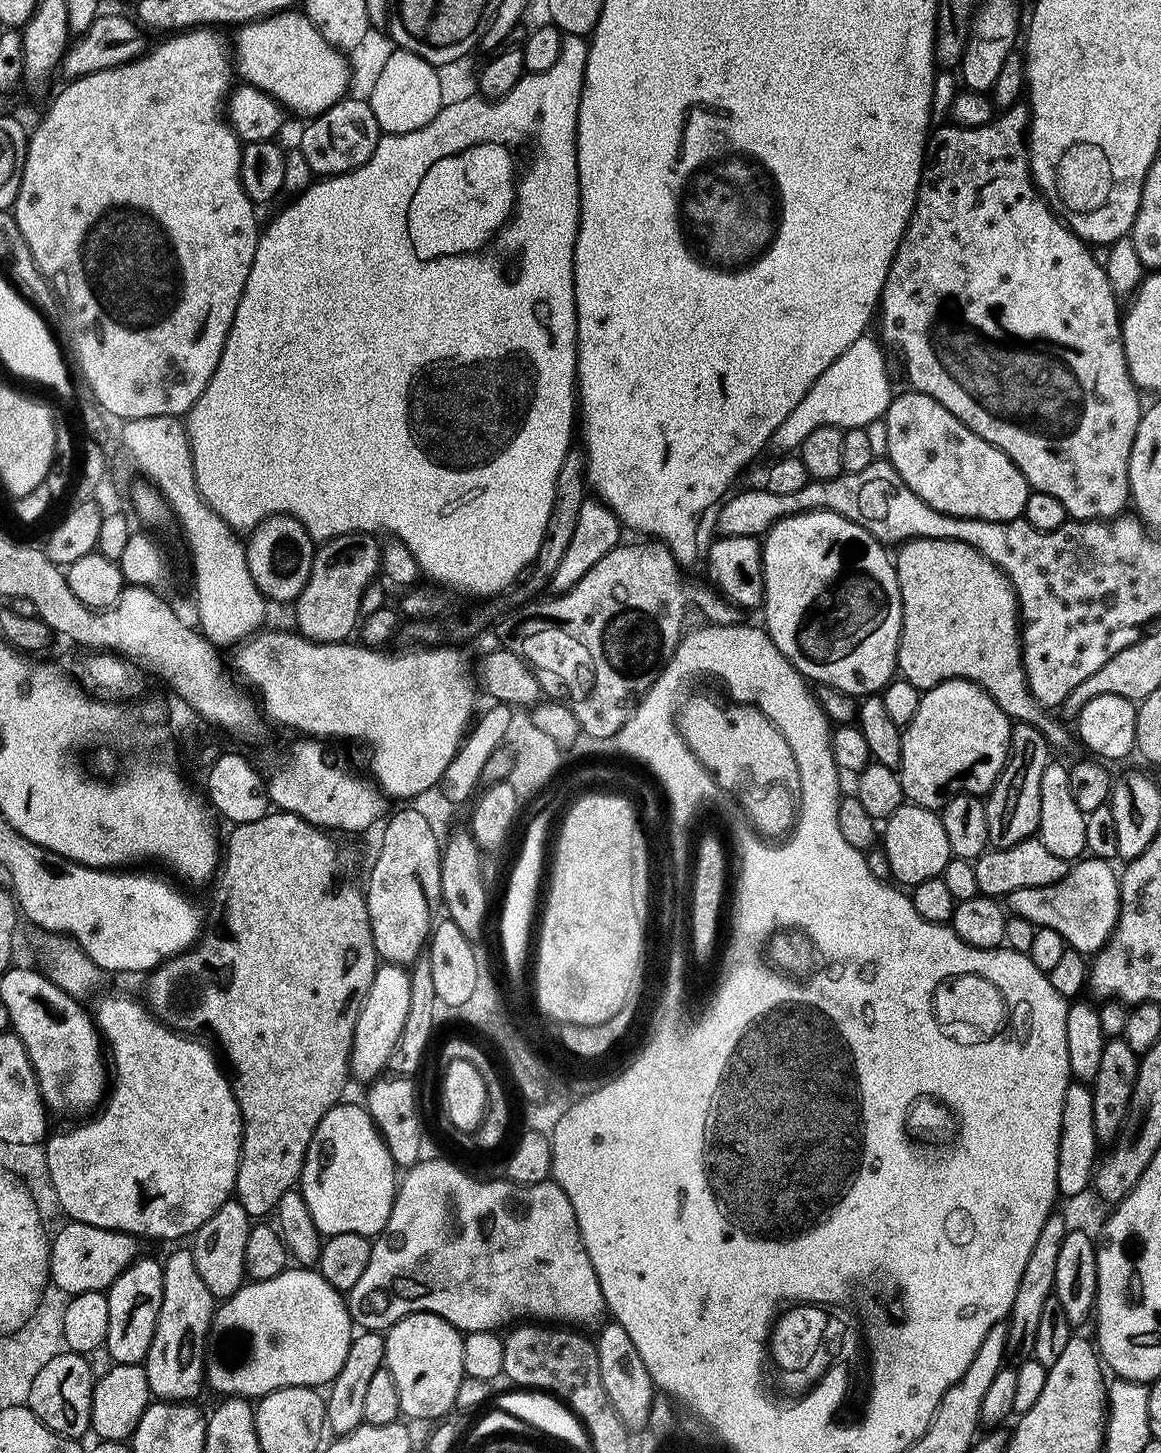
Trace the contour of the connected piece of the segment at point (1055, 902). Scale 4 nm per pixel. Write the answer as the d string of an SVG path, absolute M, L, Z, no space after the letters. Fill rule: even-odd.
M1083 857L1058 883L1012 891L1006 898L1007 909L1036 928L1057 931L1073 951L1095 955L1111 939L1120 915L1120 885L1112 867L1109 861Z

